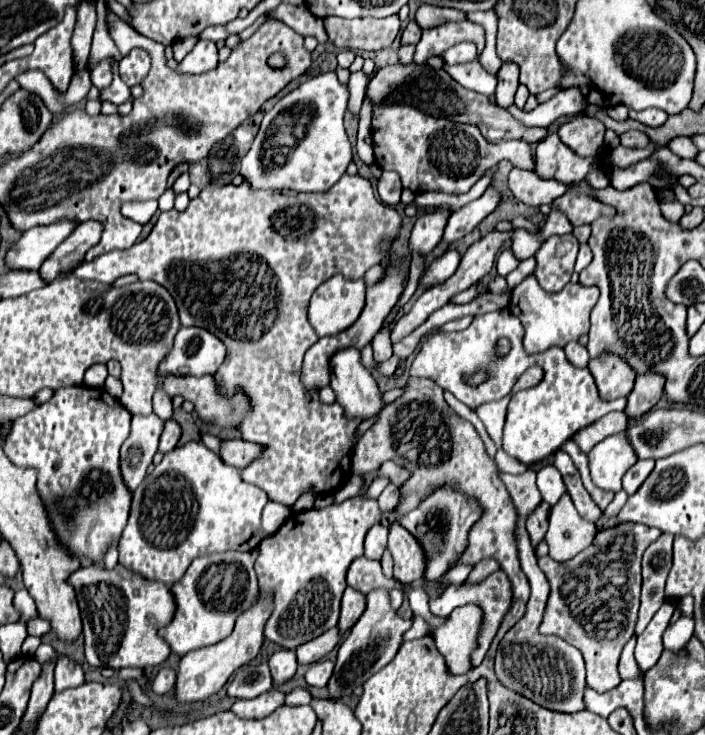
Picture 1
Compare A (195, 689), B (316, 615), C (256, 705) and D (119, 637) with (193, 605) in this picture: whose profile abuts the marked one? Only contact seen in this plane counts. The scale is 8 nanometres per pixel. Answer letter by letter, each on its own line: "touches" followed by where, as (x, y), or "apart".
A: touches (231, 630)
B: touches (255, 570)
C: apart
D: touches (169, 622)

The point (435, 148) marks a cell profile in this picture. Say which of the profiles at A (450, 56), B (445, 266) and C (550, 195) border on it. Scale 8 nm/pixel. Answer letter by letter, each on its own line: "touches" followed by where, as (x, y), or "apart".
A: apart
B: apart
C: touches (523, 168)

